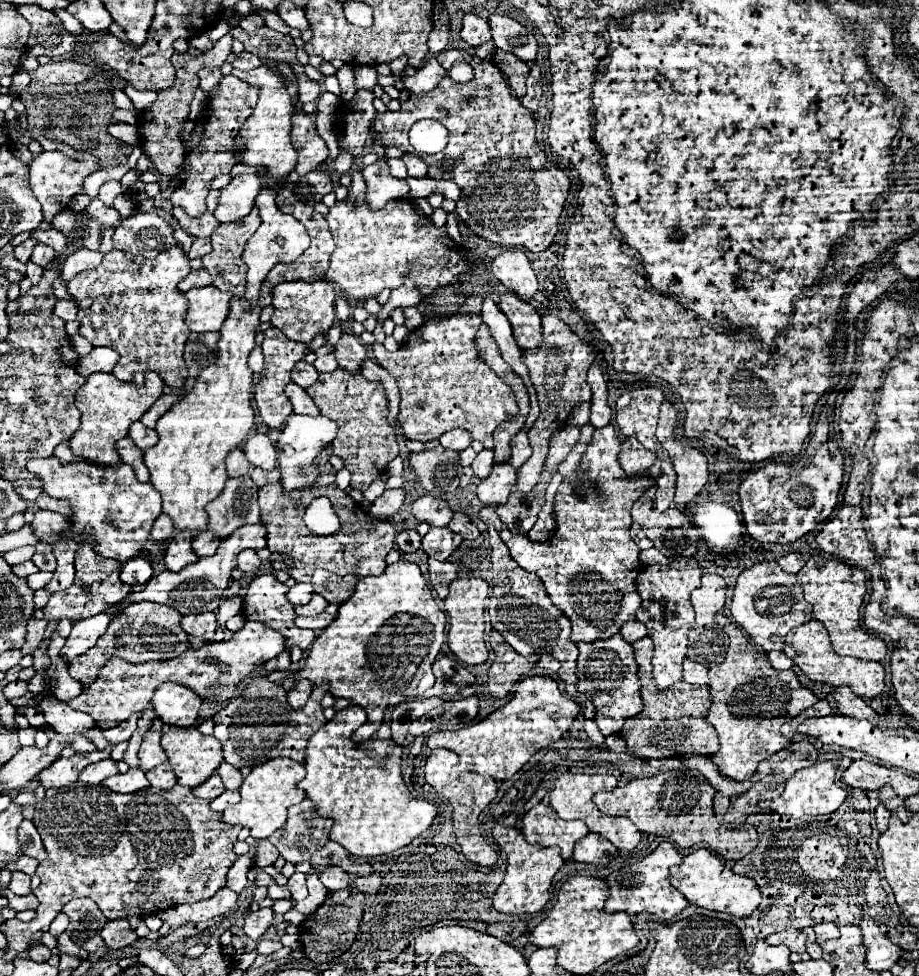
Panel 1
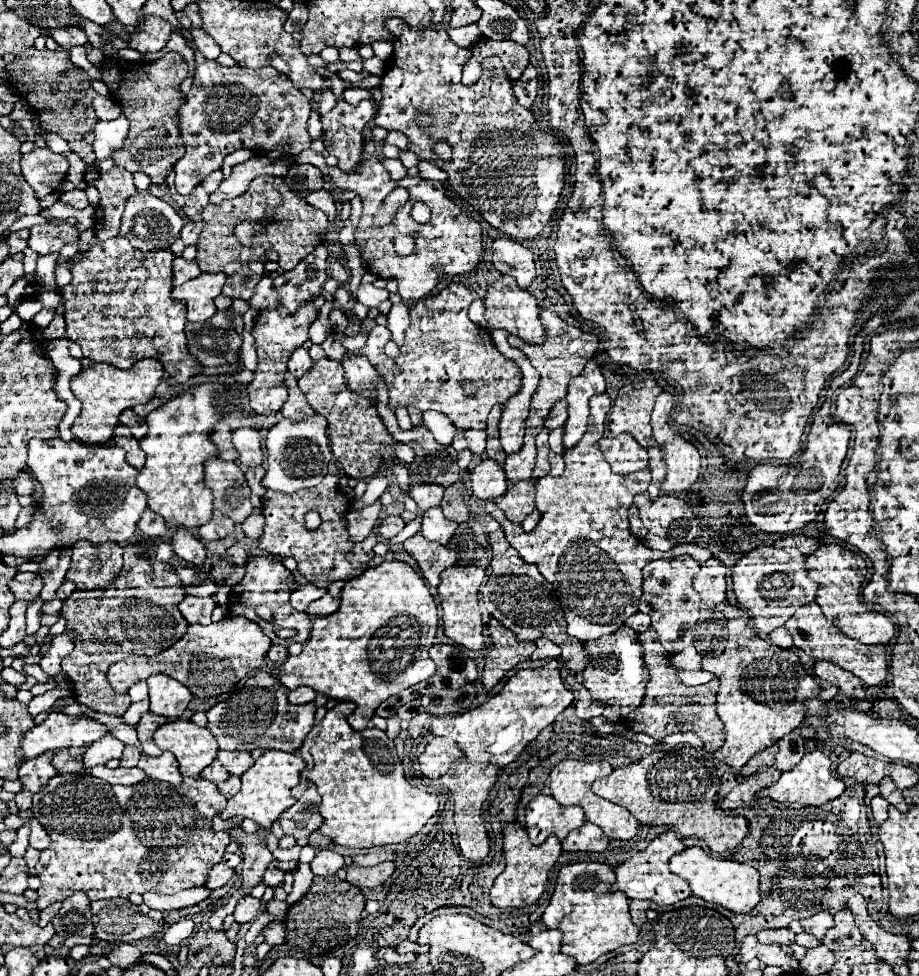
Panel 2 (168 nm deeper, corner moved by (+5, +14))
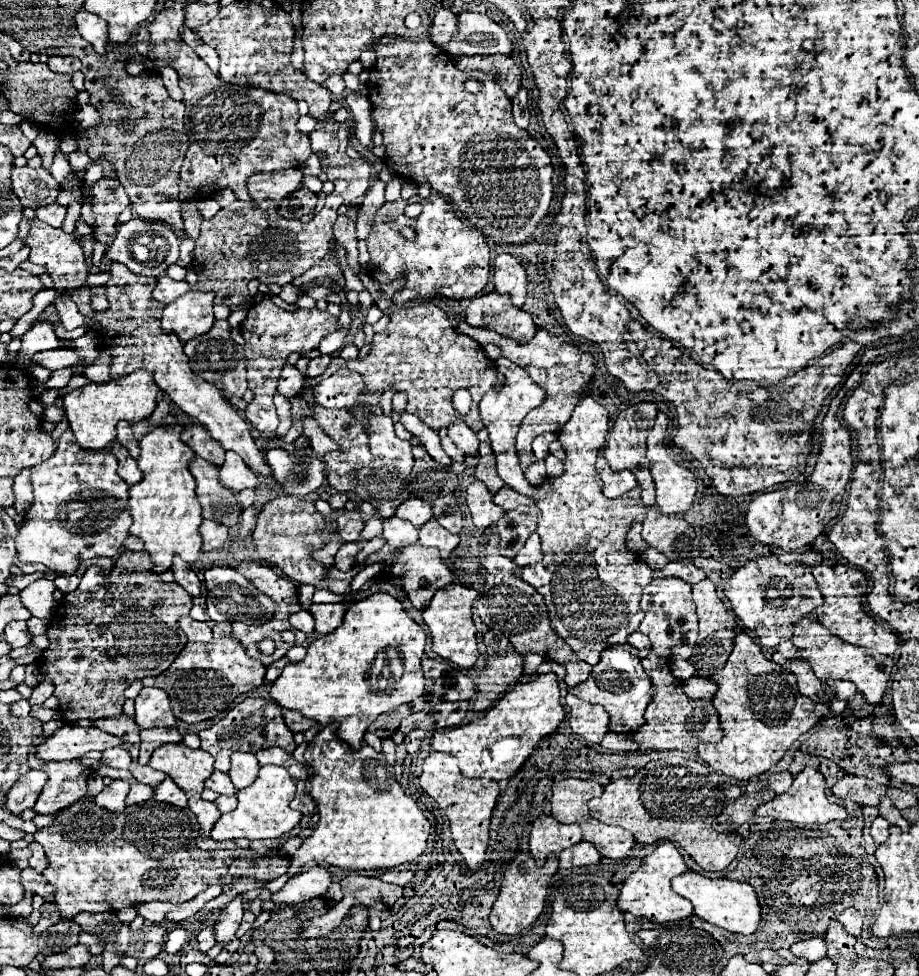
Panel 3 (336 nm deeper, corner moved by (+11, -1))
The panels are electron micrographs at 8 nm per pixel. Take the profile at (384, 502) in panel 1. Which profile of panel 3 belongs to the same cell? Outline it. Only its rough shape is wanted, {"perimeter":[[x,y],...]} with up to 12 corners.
{"perimeter":[[345,542],[335,566],[345,572],[355,566],[361,542]]}

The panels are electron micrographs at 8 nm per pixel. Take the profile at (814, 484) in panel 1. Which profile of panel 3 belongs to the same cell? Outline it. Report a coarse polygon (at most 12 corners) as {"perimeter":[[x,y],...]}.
{"perimeter":[[823,418],[801,484],[757,494],[745,514],[761,544],[799,552],[839,514],[851,436]]}

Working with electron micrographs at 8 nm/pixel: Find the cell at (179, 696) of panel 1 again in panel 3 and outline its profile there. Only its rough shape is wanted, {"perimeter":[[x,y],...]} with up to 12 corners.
{"perimeter":[[161,688],[135,698],[141,728],[173,728],[171,700]]}

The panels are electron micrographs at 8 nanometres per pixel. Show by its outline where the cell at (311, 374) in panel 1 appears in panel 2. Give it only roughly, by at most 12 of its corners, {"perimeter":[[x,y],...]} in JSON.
{"perimeter":[[295,349],[289,373],[301,379],[311,369],[307,349]]}

